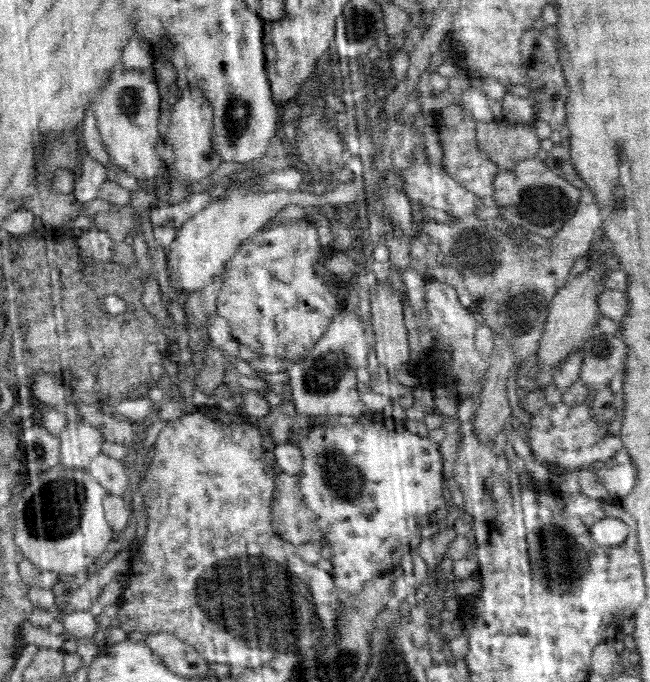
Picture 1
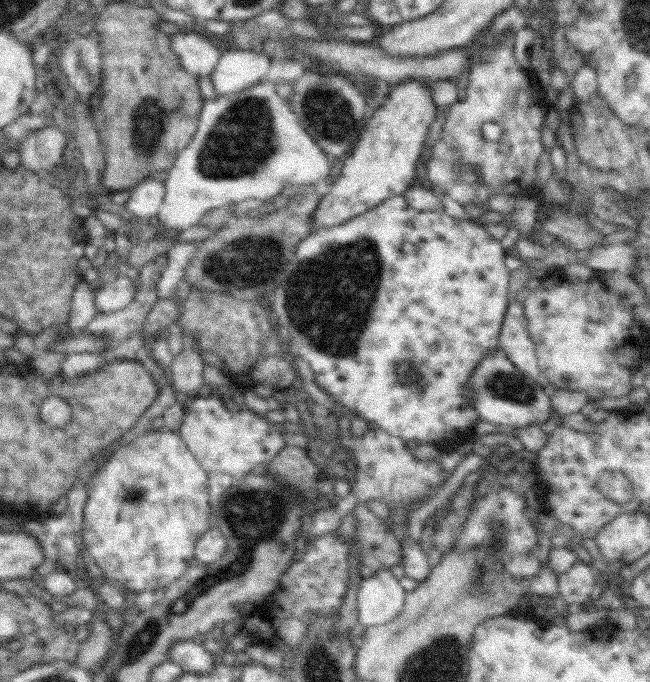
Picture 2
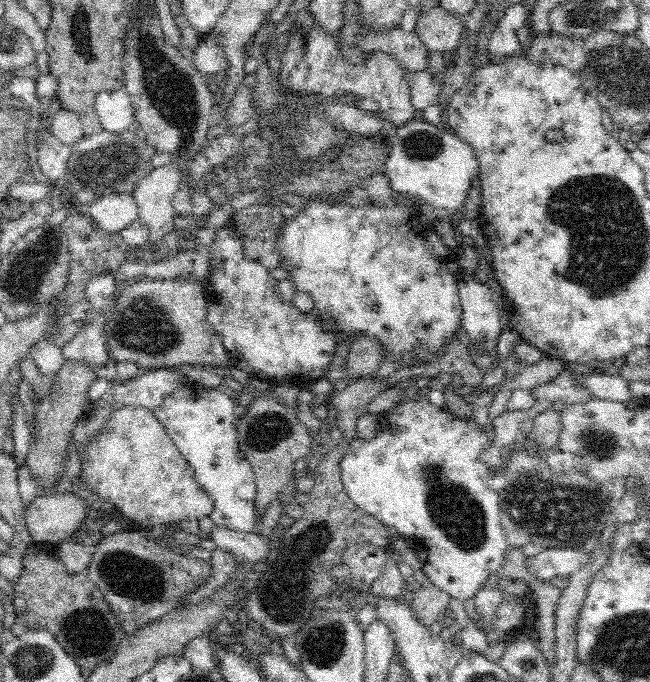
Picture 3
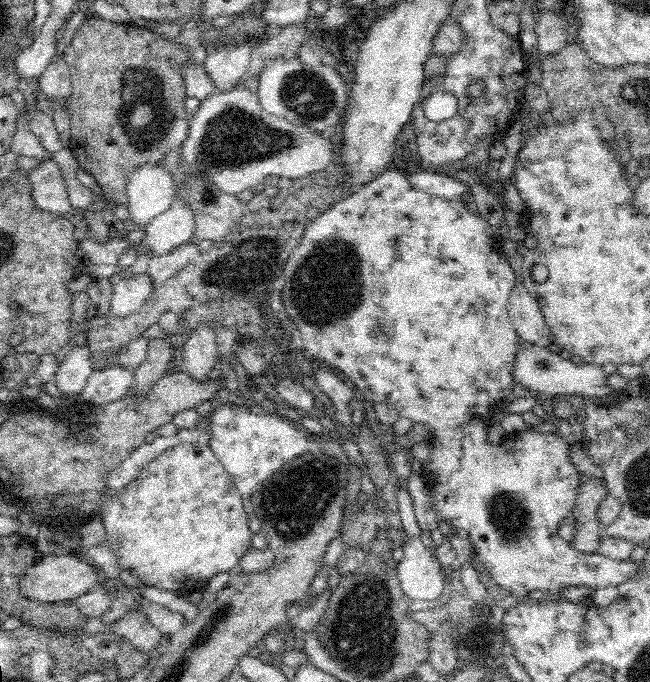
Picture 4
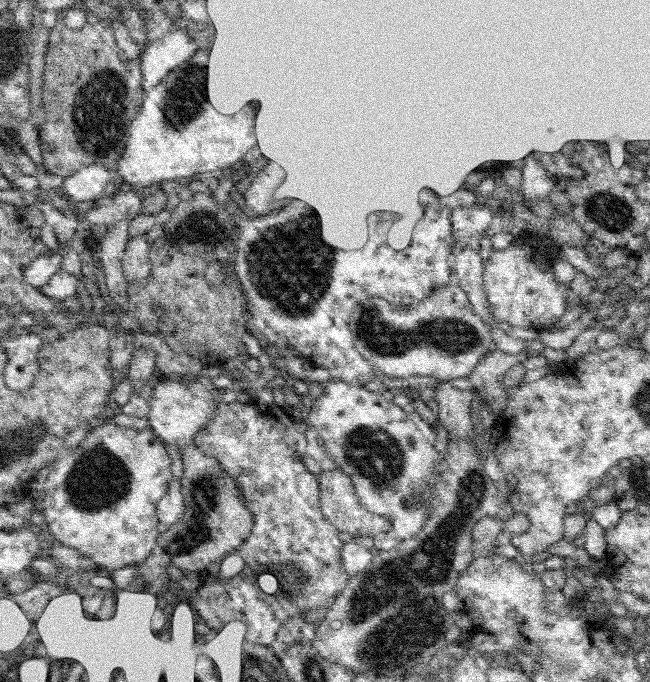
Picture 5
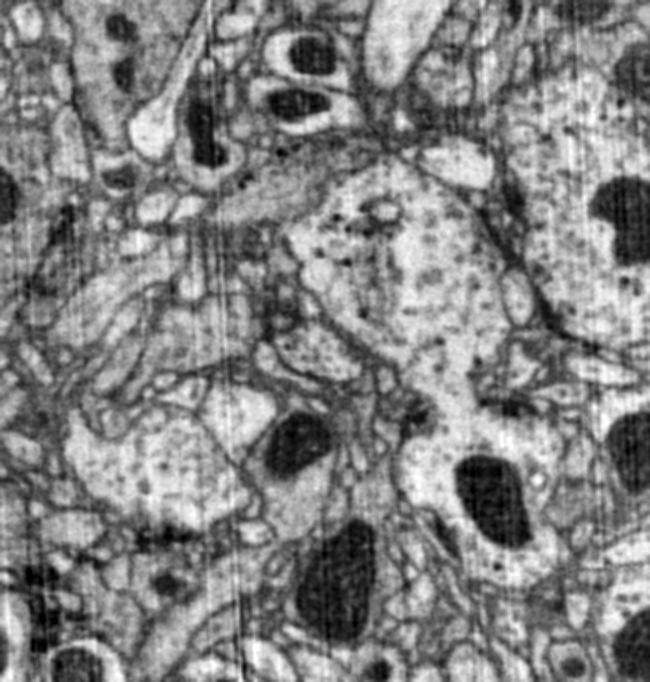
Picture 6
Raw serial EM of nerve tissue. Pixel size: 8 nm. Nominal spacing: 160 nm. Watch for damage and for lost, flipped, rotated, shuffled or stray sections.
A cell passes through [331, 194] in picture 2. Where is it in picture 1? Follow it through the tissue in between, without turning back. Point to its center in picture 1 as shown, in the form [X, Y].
[211, 238]

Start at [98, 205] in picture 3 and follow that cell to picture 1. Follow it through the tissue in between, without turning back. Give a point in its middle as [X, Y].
[127, 110]

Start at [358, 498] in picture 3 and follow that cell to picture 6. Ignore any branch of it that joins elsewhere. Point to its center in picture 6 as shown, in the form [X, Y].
[424, 292]

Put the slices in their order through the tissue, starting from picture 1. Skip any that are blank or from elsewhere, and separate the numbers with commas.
1, 5, 2, 4, 6, 3

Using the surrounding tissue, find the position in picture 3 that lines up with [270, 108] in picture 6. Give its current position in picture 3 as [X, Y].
[238, 106]

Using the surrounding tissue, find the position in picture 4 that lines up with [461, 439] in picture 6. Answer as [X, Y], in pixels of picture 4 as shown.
[477, 464]

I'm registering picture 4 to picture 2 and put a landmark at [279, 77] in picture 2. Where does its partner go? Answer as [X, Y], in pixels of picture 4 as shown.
[253, 78]

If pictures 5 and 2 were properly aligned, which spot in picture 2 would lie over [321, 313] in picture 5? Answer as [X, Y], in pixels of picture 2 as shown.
[361, 353]

